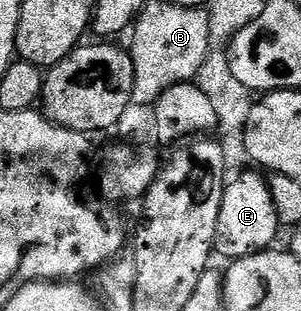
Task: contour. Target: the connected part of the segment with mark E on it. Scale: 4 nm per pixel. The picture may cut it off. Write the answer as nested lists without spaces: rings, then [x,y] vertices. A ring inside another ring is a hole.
[[[244,170],[236,172],[224,183],[221,194],[221,210],[217,214],[217,226],[215,227],[214,247],[219,248],[227,255],[227,258],[246,256],[248,252],[259,252],[272,247],[275,235],[281,231],[279,215],[273,206],[273,196],[269,194],[267,176],[259,170]]]

